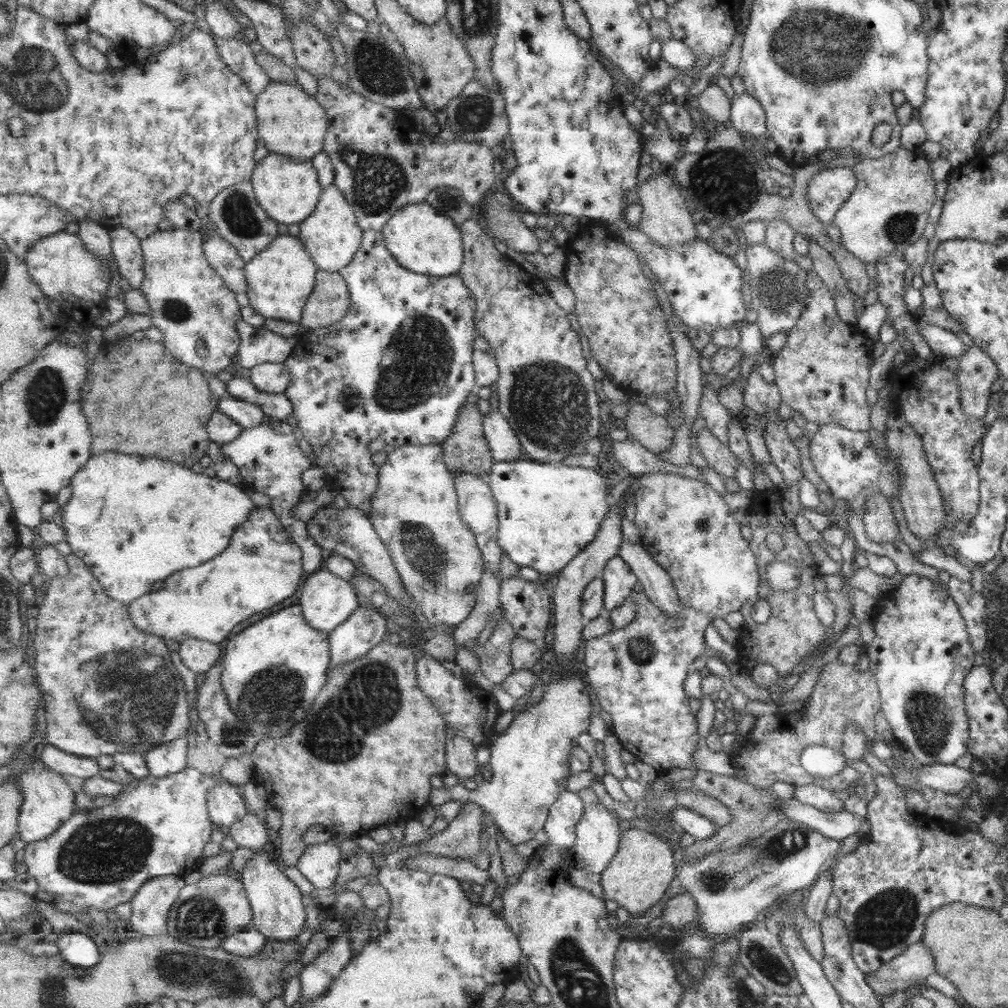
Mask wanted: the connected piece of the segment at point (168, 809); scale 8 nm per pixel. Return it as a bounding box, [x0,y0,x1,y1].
[21,766,216,919]

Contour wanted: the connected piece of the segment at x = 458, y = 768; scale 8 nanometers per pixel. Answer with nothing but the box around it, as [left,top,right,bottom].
[446,738,479,780]

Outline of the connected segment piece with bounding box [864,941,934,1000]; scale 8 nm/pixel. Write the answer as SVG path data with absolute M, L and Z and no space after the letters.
M918 941L881 964L876 971L864 973L864 979L879 1000L879 997L884 998L894 991L914 991L933 972L934 958L928 948Z

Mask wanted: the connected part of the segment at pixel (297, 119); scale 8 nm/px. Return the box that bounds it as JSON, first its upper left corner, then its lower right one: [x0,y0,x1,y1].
[257,81,329,160]

